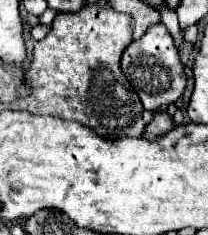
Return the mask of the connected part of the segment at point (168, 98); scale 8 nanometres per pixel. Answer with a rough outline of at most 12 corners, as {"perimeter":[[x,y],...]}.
{"perimeter":[[150,25],[122,55],[144,109],[184,93],[186,75],[168,29]]}

